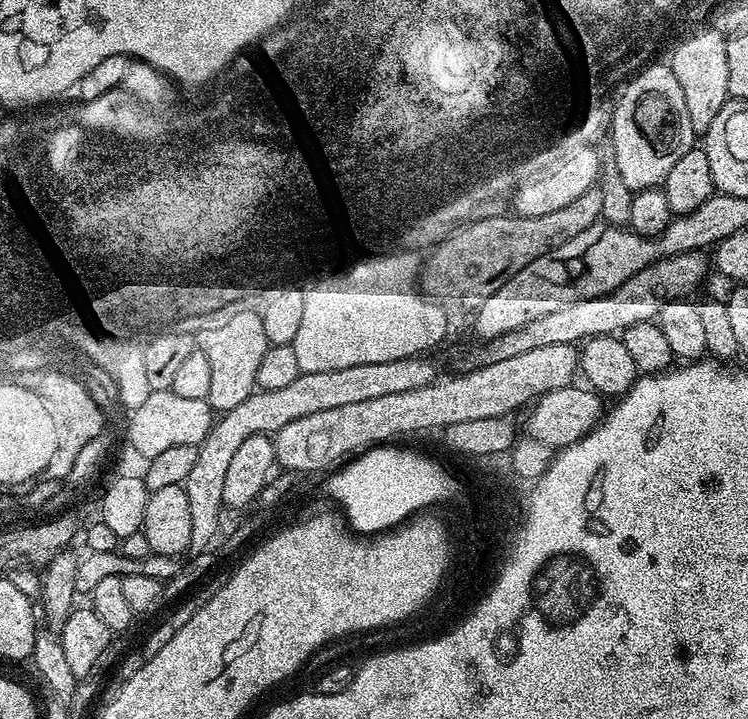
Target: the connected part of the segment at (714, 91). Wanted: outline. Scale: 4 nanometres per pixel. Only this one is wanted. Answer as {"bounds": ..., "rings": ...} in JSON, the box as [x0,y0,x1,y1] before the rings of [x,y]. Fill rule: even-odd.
{"bounds":[670,28,729,134],"rings":[[[708,28],[705,32],[696,32],[688,36],[672,52],[670,67],[678,86],[682,86],[682,95],[686,98],[686,114],[690,117],[690,126],[702,134],[714,122],[718,110],[729,100],[726,82],[726,36],[719,28]]]}

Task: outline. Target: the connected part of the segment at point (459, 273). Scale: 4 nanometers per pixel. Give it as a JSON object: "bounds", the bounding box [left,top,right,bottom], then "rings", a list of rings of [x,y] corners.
{"bounds":[422,186,602,298],"rings":[[[593,186],[568,206],[562,206],[562,210],[550,214],[503,214],[466,225],[431,249],[432,257],[422,268],[423,287],[436,298],[460,296],[463,292],[469,292],[475,298],[494,294],[494,290],[514,278],[522,266],[530,266],[534,258],[542,258],[542,254],[554,251],[562,246],[562,242],[570,242],[574,234],[582,234],[582,230],[597,223],[601,219],[601,210],[602,194],[599,187]]]}

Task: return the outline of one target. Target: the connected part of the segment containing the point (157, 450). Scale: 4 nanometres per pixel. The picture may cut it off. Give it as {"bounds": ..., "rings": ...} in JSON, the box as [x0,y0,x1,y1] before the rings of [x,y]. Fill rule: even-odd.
{"bounds":[128,390,214,458],"rings":[[[169,390],[150,393],[142,406],[130,412],[130,418],[132,421],[128,424],[128,440],[133,450],[143,458],[151,458],[162,454],[162,450],[170,450],[170,446],[200,445],[212,429],[214,409],[207,400],[182,398]]]}

